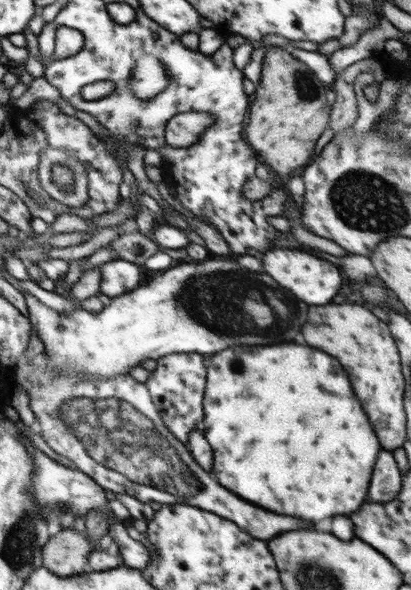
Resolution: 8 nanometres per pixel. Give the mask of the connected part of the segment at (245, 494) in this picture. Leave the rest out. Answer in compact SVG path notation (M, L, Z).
M277 344L277 346L237 346L229 350L221 350L214 353L214 356L206 364L207 380L203 401L204 417L201 422L203 435L208 440L213 450L213 466L211 472L217 478L217 482L237 494L239 498L257 504L265 510L271 510L275 514L293 516L297 520L303 520L307 524L317 524L321 520L333 518L333 516L345 516L361 508L367 496L371 472L373 472L373 460L377 460L377 454L381 450L379 440L367 420L367 414L363 412L359 400L355 398L349 378L345 376L341 364L331 358L329 354L301 346L301 344Z

